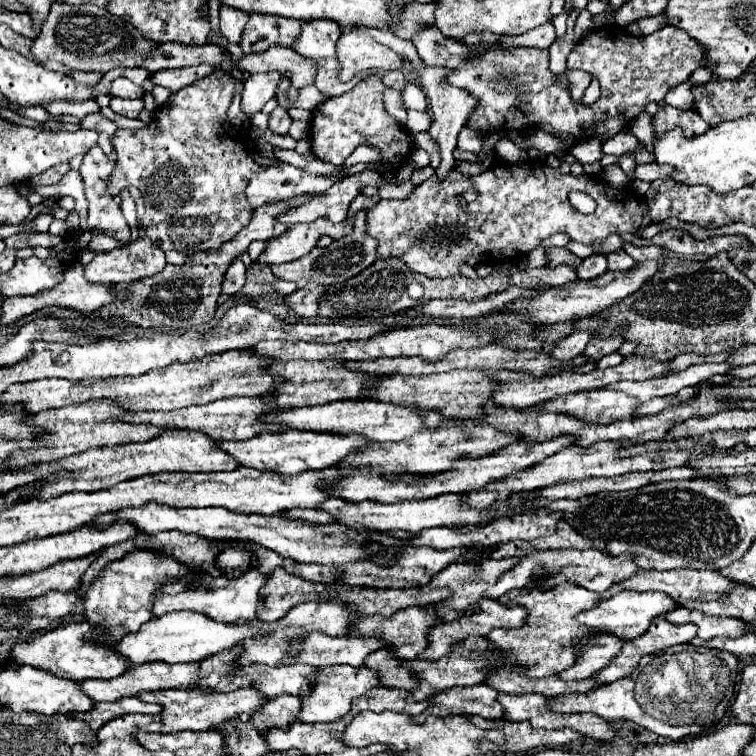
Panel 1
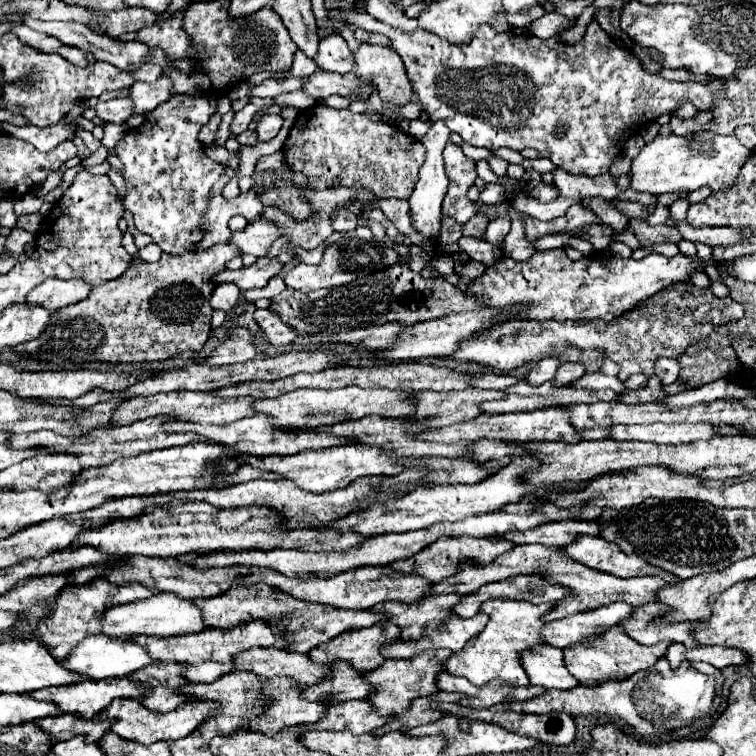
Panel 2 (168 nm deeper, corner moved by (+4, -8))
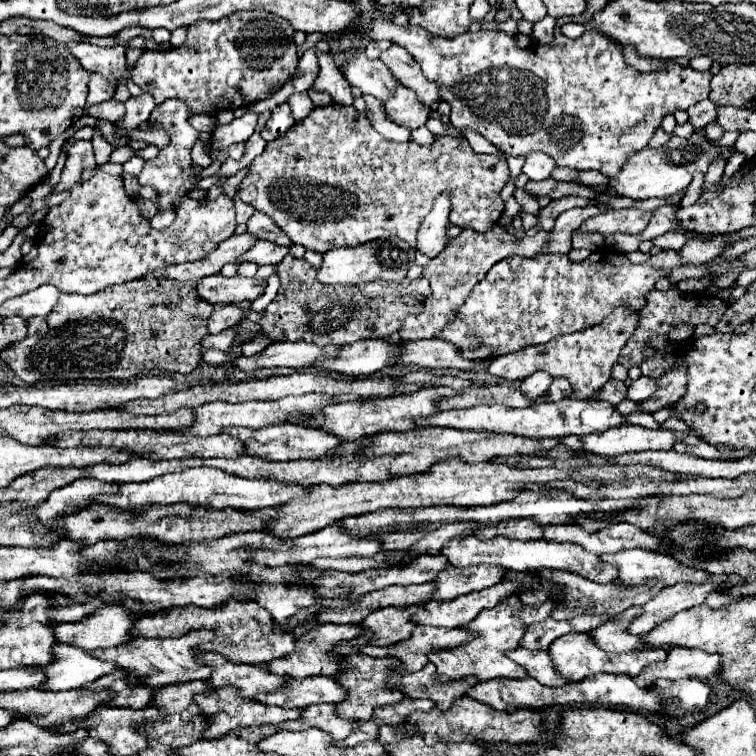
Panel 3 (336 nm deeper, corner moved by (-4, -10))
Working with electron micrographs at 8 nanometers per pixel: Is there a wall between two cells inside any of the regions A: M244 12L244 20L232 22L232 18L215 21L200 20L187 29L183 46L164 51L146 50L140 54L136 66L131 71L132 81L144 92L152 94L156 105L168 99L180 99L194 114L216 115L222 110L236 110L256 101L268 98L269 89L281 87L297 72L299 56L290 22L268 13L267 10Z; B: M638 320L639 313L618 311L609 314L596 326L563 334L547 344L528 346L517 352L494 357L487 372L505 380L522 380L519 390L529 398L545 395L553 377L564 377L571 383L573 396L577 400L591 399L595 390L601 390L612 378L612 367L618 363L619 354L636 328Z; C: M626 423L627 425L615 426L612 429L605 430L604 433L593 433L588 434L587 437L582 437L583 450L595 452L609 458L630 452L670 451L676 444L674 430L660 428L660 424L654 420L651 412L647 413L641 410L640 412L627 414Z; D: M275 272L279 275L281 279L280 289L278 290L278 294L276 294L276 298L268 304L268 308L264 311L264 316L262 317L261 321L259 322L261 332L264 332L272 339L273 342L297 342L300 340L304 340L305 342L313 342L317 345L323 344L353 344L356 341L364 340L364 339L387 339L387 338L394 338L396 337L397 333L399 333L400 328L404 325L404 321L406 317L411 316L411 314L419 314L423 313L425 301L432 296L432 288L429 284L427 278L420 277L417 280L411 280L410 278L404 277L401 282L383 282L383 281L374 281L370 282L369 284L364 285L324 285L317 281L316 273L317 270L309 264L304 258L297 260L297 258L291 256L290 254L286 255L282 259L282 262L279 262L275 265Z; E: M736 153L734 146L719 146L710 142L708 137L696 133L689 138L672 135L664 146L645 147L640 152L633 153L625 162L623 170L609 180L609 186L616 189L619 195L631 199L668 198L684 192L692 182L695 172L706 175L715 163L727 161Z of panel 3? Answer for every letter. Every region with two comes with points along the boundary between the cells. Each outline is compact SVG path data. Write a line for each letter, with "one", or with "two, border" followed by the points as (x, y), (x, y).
A: one
B: two, border (552, 377), (543, 369), (538, 369), (522, 381)
C: two, border (627, 424), (640, 424), (649, 429), (659, 428)
D: one
E: one

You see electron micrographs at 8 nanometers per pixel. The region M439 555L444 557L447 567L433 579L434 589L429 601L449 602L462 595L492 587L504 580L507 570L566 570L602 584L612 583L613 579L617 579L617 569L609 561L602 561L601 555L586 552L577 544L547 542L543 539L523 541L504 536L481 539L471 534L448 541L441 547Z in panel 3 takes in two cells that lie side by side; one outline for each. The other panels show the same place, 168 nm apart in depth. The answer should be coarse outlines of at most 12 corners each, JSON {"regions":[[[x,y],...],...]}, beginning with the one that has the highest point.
{"regions":[[[463,536],[439,555],[453,569],[566,570],[617,579],[601,555],[577,544]],[[447,565],[429,601],[449,602],[502,582],[501,566]]]}

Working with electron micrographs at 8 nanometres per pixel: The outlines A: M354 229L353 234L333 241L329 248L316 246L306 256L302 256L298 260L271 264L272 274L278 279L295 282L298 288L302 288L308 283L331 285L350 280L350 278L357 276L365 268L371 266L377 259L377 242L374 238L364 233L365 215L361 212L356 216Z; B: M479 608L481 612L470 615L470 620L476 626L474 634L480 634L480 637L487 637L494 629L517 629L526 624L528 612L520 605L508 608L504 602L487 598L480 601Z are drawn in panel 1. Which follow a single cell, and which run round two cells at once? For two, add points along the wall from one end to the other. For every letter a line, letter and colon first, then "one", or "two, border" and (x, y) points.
A: one
B: one

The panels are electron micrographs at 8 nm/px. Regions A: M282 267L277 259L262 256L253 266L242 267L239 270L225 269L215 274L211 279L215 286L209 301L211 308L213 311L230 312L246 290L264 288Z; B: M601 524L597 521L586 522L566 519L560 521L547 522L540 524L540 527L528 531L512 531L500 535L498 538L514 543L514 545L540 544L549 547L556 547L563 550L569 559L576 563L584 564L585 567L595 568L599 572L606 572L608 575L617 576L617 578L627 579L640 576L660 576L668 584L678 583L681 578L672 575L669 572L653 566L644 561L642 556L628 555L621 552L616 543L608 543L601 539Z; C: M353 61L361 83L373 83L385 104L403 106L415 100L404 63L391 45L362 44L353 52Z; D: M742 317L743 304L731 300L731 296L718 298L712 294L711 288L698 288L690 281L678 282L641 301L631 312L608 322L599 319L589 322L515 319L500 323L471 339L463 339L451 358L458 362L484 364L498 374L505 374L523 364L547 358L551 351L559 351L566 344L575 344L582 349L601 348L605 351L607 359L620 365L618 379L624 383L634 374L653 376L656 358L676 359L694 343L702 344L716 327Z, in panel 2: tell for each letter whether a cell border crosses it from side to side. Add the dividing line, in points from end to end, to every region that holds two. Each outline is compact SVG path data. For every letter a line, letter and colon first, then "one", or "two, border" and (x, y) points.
A: two, border (215, 287), (219, 283), (230, 282), (242, 293)
B: two, border (599, 537), (580, 534), (562, 549)
C: one
D: one

